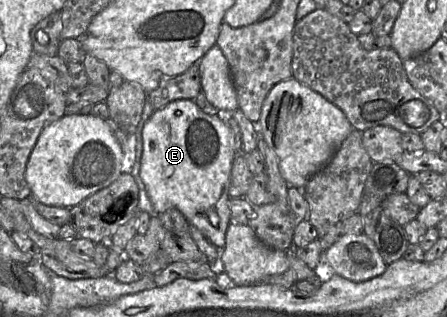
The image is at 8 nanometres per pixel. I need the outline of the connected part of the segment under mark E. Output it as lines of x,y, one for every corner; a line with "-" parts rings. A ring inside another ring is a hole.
180,99
168,103
163,108
155,110
142,128
143,150
141,155
140,177
145,185
149,199
153,205
156,214
163,213
171,208
178,209
187,219
189,224
198,228
219,250
225,246
226,232
231,223
228,193
230,185
230,175
233,160
236,156
233,145
233,135
225,122
217,115
208,115
204,113
191,99

